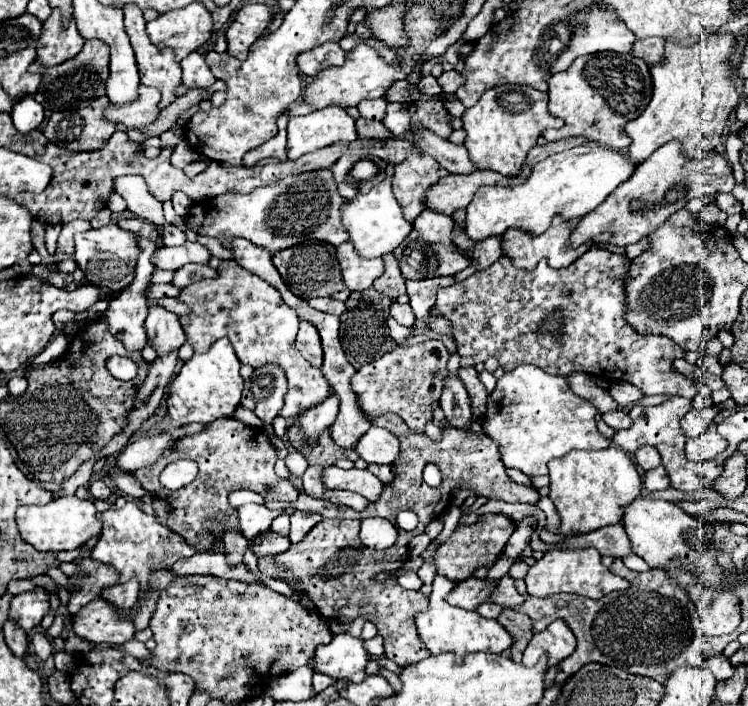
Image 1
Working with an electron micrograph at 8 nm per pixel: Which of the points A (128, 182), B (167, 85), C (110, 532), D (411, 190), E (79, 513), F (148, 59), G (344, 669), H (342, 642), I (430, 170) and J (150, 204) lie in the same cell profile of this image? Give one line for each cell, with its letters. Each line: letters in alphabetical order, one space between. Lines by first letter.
A J
B F
C
D I
E
G H

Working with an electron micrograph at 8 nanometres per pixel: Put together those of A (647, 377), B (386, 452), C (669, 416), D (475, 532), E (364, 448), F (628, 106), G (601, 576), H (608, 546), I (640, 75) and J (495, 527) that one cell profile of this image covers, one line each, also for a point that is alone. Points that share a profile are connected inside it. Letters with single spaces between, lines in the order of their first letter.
A
B E
C
D J
F I
G
H

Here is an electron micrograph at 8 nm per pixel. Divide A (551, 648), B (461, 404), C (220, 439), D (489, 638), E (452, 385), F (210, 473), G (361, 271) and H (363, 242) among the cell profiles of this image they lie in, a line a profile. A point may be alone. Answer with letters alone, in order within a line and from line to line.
A
B E
C F
D
G
H

